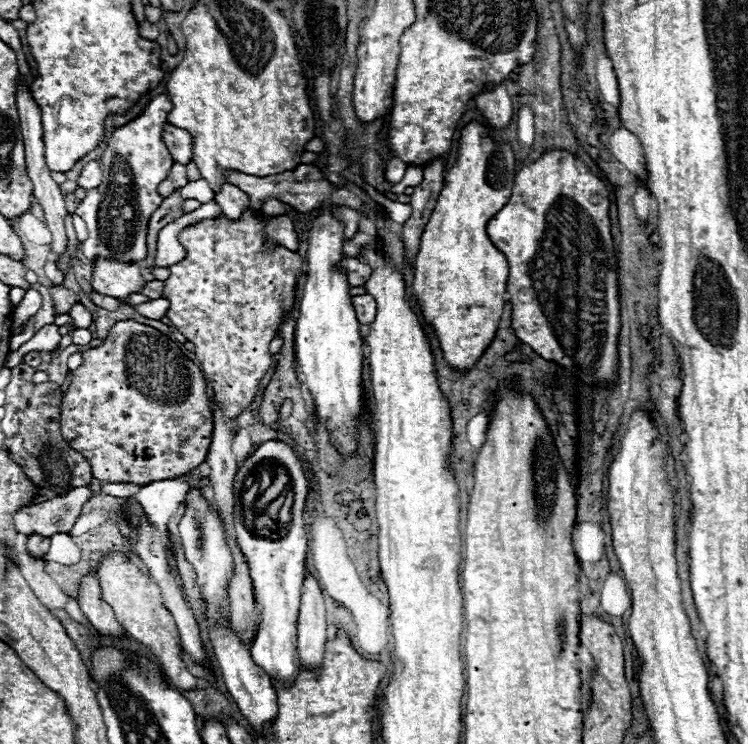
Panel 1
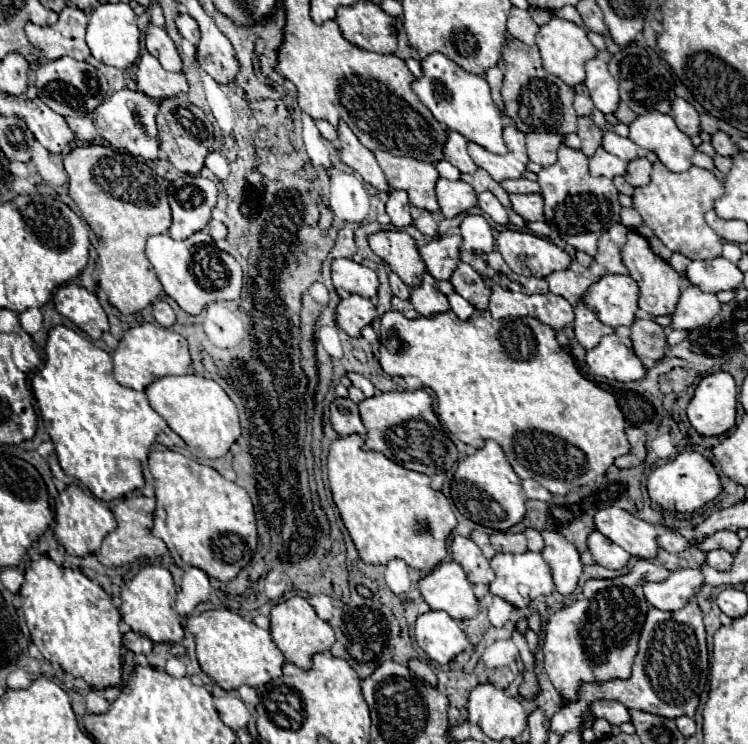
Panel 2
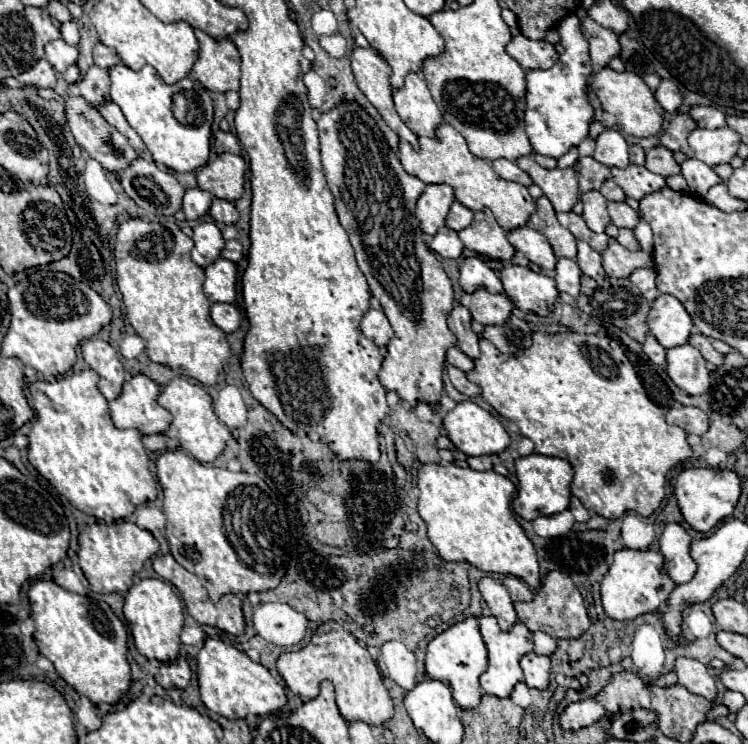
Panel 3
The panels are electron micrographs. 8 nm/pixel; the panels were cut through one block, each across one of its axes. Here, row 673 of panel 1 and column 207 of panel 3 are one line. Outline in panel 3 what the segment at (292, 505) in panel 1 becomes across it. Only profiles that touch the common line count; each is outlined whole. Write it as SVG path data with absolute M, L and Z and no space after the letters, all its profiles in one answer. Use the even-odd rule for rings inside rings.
M218 258L210 266L204 268L204 294L210 302L234 302L236 300L236 264Z

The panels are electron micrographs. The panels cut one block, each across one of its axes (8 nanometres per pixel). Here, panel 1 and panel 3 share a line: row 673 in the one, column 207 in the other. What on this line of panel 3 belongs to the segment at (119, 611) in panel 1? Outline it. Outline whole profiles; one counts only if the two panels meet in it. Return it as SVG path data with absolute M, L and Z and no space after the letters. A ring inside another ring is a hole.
M224 152L196 172L198 186L212 192L212 196L236 202L244 192L244 160L242 156Z

